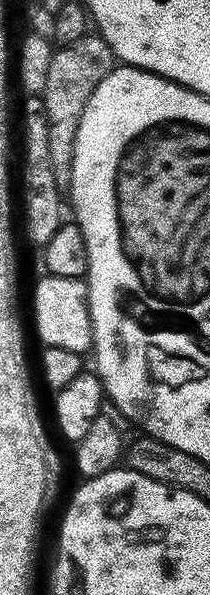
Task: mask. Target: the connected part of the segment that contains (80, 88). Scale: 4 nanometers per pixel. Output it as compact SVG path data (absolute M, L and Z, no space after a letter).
M88 34L77 42L56 47L51 53L49 74L45 77L45 86L41 93L43 113L47 116L49 130L49 162L55 171L57 182L61 186L70 185L73 154L77 130L81 126L81 114L101 78L116 67L117 57L106 40L98 34Z

